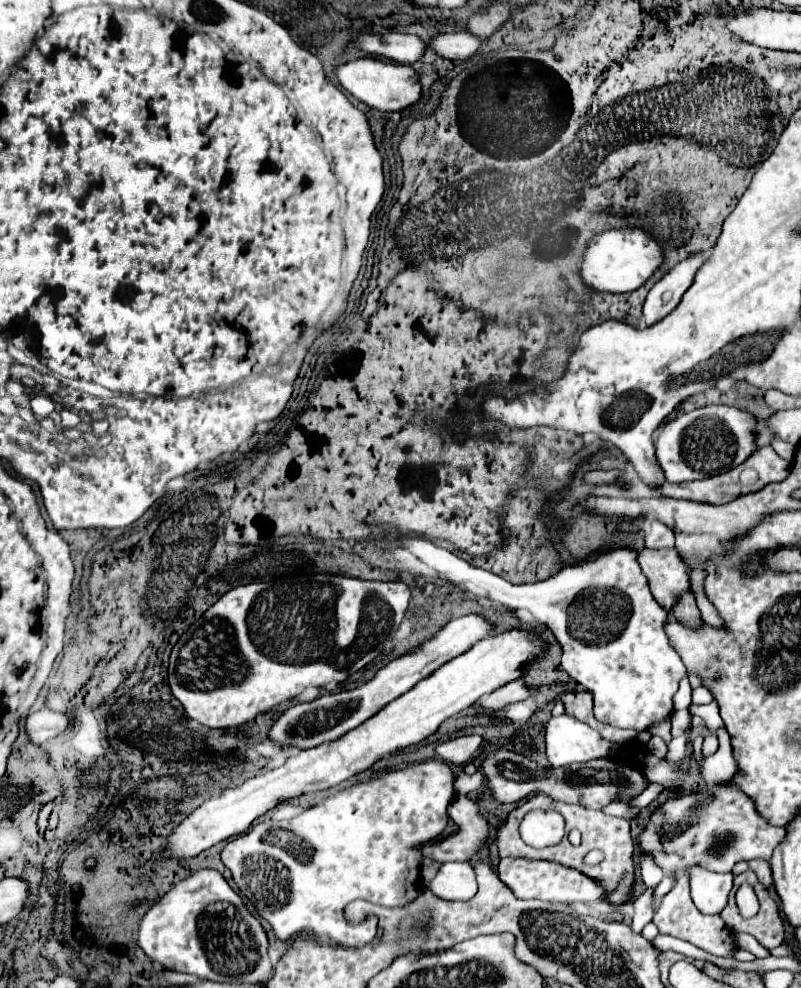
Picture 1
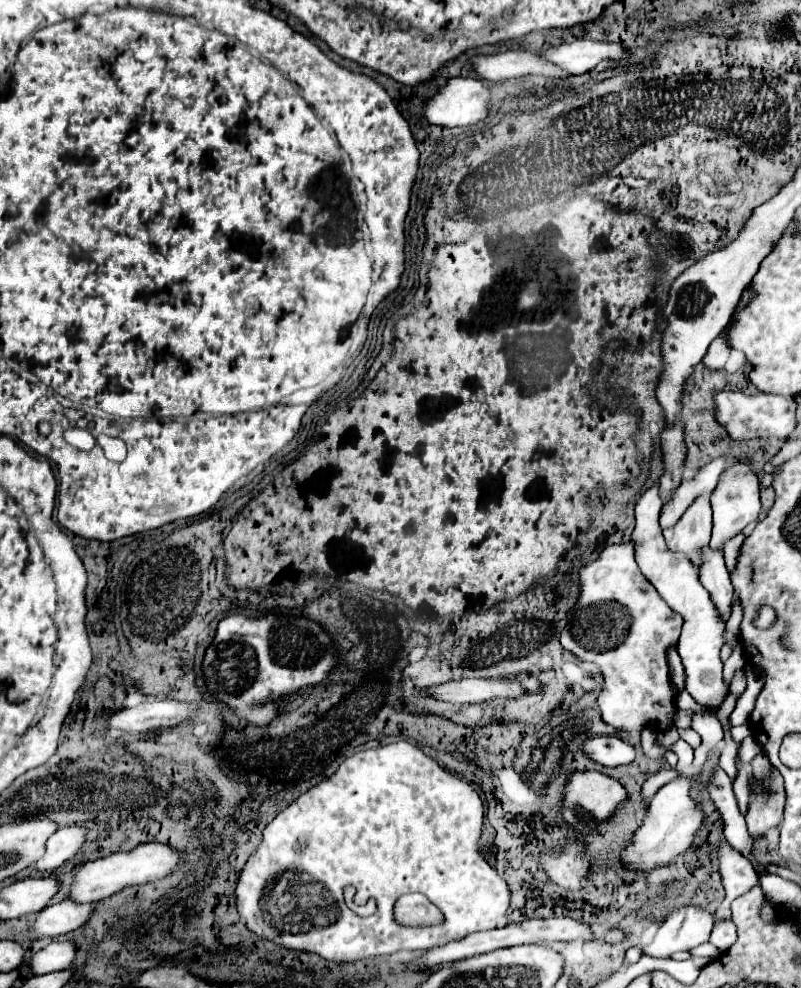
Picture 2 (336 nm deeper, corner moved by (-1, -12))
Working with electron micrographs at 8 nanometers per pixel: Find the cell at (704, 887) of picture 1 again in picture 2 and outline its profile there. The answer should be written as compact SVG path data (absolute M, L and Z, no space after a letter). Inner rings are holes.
M717 919L709 937L709 943L715 945L717 949L729 949L737 941L737 931L735 923L731 919Z

